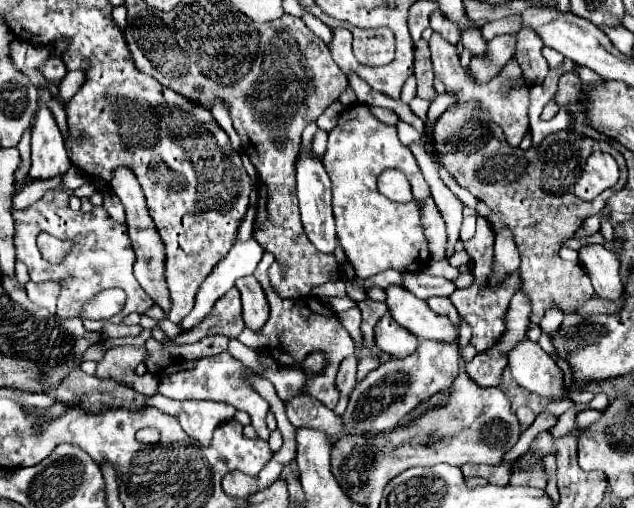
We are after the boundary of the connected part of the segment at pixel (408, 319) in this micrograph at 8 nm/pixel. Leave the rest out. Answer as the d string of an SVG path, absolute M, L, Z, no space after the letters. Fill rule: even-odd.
M392 285L386 289L388 295L388 309L390 315L414 333L420 341L440 341L440 343L458 343L458 333L454 323L434 313L426 301L410 295L410 291L402 289L400 285Z

